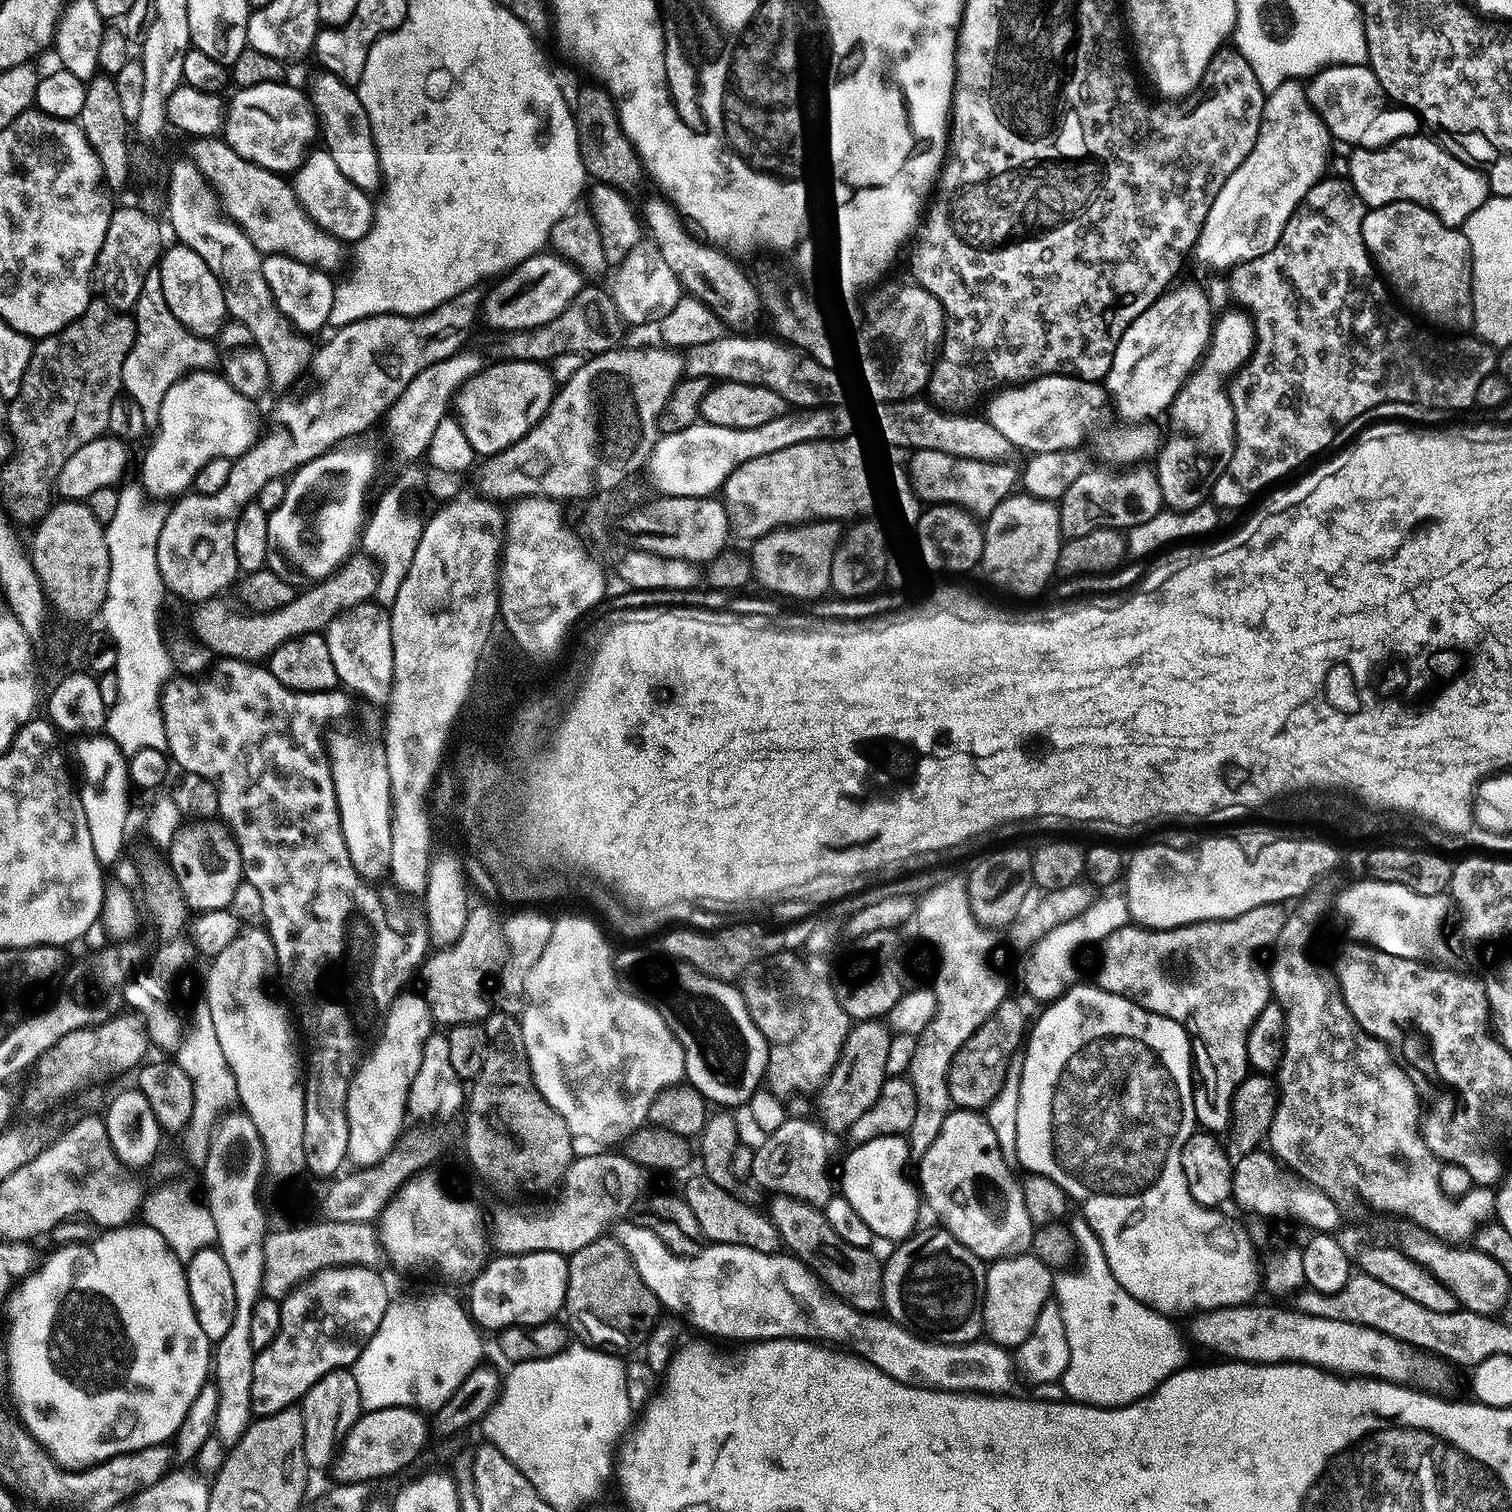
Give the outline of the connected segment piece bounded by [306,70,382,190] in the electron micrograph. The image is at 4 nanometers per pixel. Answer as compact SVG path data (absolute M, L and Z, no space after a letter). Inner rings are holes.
M320 70L317 73L312 85L306 88L306 95L312 101L312 110L322 133L322 140L324 136L323 151L328 152L330 158L334 158L338 170L342 170L342 174L346 174L346 178L350 178L354 186L365 190L377 189L382 180L380 163L370 130L370 118L358 98L355 87L343 84L332 72Z

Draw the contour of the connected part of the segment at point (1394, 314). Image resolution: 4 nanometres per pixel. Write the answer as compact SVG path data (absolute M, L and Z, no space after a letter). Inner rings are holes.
M1347 178L1320 180L1294 210L1290 222L1286 222L1286 230L1282 230L1282 238L1278 238L1278 246L1274 246L1274 250L1258 258L1242 261L1241 264L1231 269L1229 276L1232 277L1228 280L1228 288L1232 291L1233 298L1240 303L1237 305L1252 318L1252 325L1256 331L1256 345L1252 347L1252 357L1232 377L1228 388L1228 397L1232 400L1232 409L1236 419L1236 449L1230 458L1230 466L1226 466L1226 470L1212 487L1210 500L1220 510L1240 508L1243 504L1250 503L1267 484L1275 485L1280 482L1275 482L1275 480L1282 479L1287 472L1294 471L1299 464L1306 463L1311 456L1326 451L1335 442L1340 428L1354 423L1359 416L1366 415L1371 408L1376 408L1379 404L1417 404L1420 408L1441 408L1444 412L1460 412L1463 408L1473 407L1476 404L1478 386L1482 378L1493 375L1497 371L1497 349L1481 340L1479 336L1441 334L1439 331L1436 331L1437 333L1427 332L1422 325L1415 324L1407 316L1409 313L1390 295L1389 285L1382 279L1372 257L1368 254L1368 247L1362 238L1365 211L1366 206L1356 193L1351 180Z

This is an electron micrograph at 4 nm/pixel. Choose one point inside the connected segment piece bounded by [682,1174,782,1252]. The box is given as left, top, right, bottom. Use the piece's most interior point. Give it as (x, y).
(723, 1219)

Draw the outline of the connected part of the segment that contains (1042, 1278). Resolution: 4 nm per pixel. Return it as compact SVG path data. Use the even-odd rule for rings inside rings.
M1034 1254L1007 1256L987 1265L984 1291L984 1332L993 1344L1009 1350L1017 1349L1035 1328L1042 1308L1054 1296L1054 1272Z

